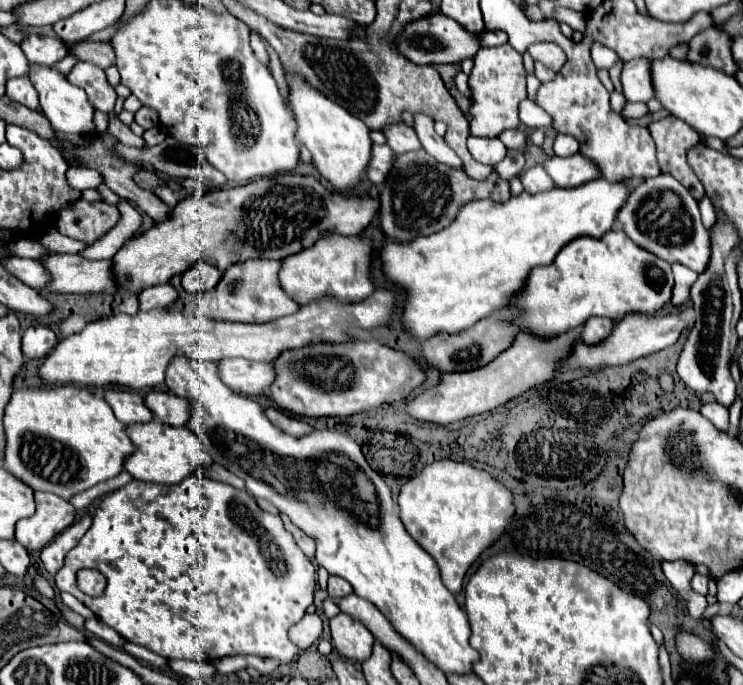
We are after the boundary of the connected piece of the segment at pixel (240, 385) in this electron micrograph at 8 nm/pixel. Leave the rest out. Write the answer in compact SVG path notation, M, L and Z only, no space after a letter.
M222 359L218 361L220 379L236 393L254 397L268 393L274 371L268 363L250 363L248 359Z

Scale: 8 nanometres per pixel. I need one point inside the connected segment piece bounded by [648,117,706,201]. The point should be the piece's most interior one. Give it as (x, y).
(669, 134)

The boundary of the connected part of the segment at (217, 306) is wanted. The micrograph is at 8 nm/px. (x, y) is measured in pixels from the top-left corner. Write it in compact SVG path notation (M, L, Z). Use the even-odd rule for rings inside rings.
M248 259L246 263L234 263L212 291L200 295L194 313L216 321L232 323L268 323L278 317L292 315L298 305L288 299L288 295L278 287L278 267L280 261Z

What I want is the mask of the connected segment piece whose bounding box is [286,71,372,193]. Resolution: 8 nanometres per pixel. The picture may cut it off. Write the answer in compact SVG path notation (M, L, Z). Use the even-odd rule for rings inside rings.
M288 71L286 81L290 85L290 107L298 123L298 141L308 147L308 151L312 153L312 163L316 165L320 175L334 185L336 191L354 191L360 185L362 175L366 173L366 167L372 159L370 129L358 117L350 115L344 107L322 97L322 93L314 91L308 83Z

